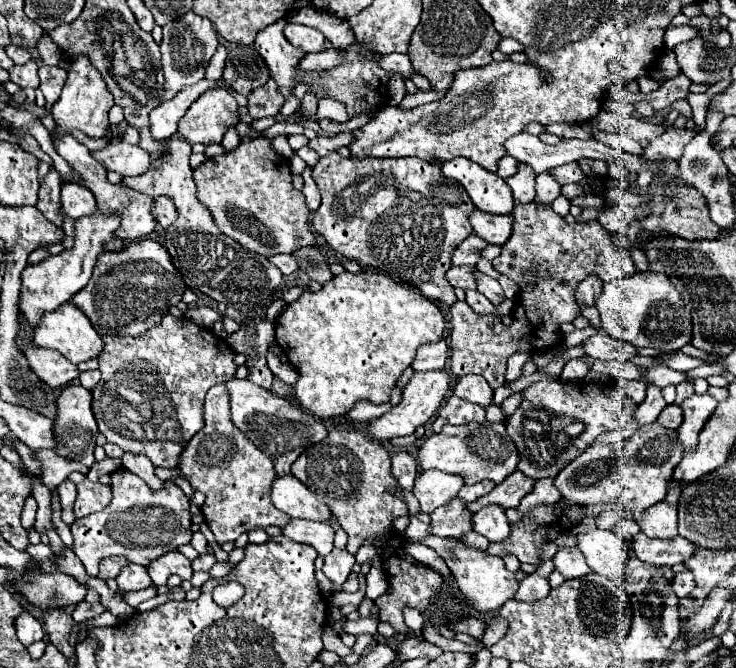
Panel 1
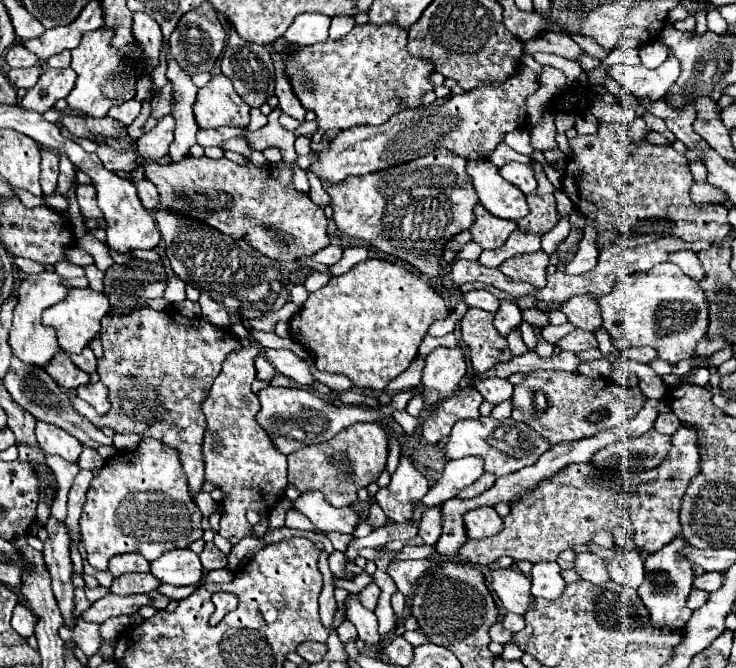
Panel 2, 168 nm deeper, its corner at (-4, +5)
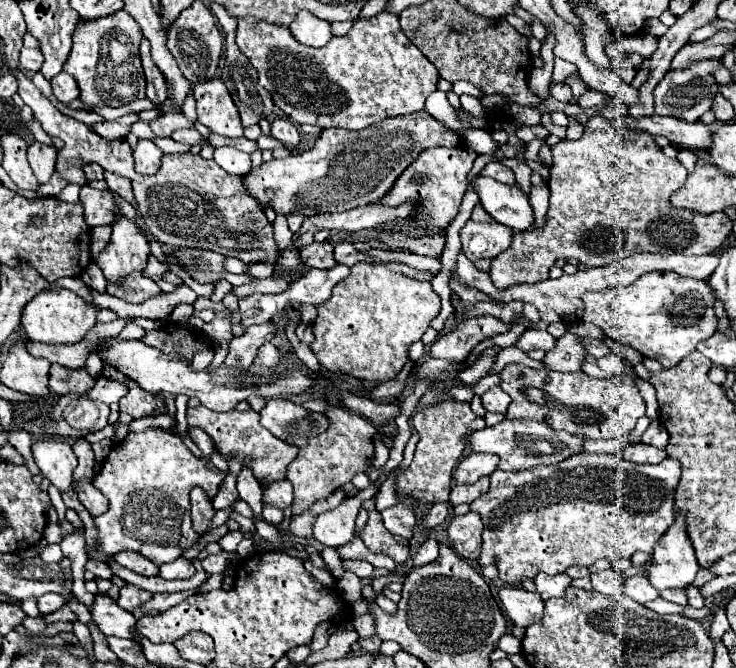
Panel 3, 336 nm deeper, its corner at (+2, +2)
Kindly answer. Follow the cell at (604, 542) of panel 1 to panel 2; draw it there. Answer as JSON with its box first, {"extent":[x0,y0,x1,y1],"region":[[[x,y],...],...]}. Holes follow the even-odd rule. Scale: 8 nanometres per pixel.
{"extent":[607,549,645,591],"region":[[[621,549],[621,555],[607,561],[609,581],[621,583],[623,587],[631,587],[635,591],[645,579],[643,571],[643,557],[637,551]]]}

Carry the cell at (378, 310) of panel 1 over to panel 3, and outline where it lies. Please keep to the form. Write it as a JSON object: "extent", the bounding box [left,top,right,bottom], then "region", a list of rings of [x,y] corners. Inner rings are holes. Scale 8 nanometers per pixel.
{"extent":[311,262,441,382],"region":[[[359,262],[351,268],[351,274],[341,280],[329,300],[317,306],[317,318],[313,320],[313,336],[311,350],[317,356],[319,364],[331,372],[343,372],[359,380],[367,382],[387,382],[397,376],[397,372],[407,364],[409,346],[423,336],[429,328],[429,322],[439,314],[441,302],[433,292],[429,282],[417,282],[403,274],[395,274],[385,266],[373,266],[367,262]]]}

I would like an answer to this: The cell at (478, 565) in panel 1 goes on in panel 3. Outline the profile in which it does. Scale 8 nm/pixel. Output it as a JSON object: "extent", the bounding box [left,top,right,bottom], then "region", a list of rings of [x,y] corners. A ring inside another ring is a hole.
{"extent":[499,586,543,628],"region":[[[503,586],[499,598],[507,618],[515,626],[527,628],[529,624],[539,622],[543,616],[543,600],[537,592],[529,592],[517,586]]]}

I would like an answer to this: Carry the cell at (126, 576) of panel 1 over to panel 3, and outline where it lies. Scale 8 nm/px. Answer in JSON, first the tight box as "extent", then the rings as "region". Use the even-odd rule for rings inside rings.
{"extent":[117,584,153,612],"region":[[[125,584],[125,586],[121,586],[121,590],[119,590],[117,604],[119,604],[121,608],[125,608],[125,610],[131,612],[133,608],[141,606],[143,602],[147,602],[151,596],[153,596],[153,594],[147,592],[147,590],[143,590],[143,588],[137,588],[137,586],[133,586],[133,584]]]}

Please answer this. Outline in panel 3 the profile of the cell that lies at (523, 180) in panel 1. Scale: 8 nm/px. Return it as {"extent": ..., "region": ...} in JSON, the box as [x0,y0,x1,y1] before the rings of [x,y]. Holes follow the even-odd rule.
{"extent":[481,162,515,184],"region":[[[489,162],[483,170],[481,170],[481,176],[489,176],[497,182],[503,182],[503,184],[515,184],[515,174],[513,170],[509,170],[505,164],[501,162]]]}

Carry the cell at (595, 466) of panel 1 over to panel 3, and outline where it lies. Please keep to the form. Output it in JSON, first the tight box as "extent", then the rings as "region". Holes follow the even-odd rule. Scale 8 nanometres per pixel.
{"extent":[623,444,667,464],"region":[[[629,444],[625,450],[623,450],[623,458],[625,460],[631,460],[631,462],[637,462],[637,464],[659,464],[661,460],[667,458],[667,452],[665,450],[657,450],[655,446],[649,446],[649,444]]]}

